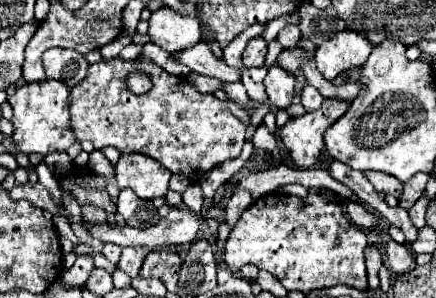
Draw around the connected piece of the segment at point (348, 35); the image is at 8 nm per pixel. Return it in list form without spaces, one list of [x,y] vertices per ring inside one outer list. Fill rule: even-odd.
[[[341,31],[317,47],[315,63],[325,79],[333,79],[347,69],[361,67],[367,61],[371,49],[373,45],[359,33]]]

